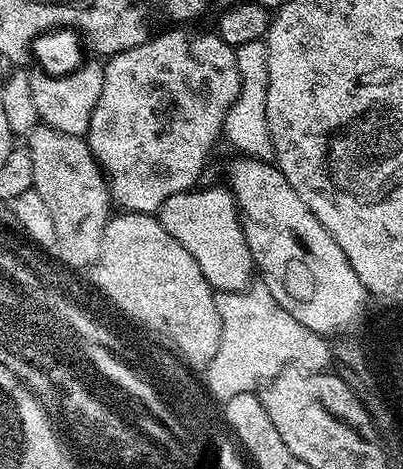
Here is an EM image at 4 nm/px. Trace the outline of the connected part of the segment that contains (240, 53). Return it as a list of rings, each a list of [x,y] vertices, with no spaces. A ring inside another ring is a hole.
[[[265,40],[247,41],[247,45],[239,45],[234,50],[235,65],[239,69],[239,97],[231,105],[231,109],[225,118],[223,128],[224,142],[229,142],[237,150],[236,154],[250,159],[268,160],[273,153],[271,145],[271,133],[267,129],[267,49]]]

